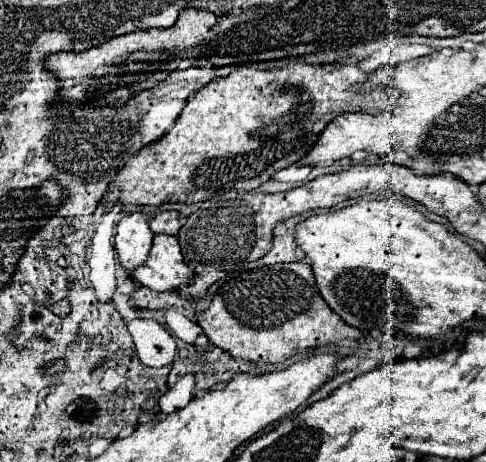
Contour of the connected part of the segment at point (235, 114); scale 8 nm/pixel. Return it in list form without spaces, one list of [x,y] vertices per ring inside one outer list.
[[[291,62],[281,70],[255,70],[251,66],[235,66],[227,78],[213,80],[201,88],[191,102],[185,104],[173,130],[157,142],[145,146],[135,154],[127,166],[115,176],[107,194],[119,190],[117,204],[125,206],[161,206],[161,204],[197,204],[229,190],[253,190],[267,182],[271,174],[287,168],[303,158],[313,142],[317,142],[321,130],[343,112],[381,114],[385,110],[385,98],[397,98],[397,90],[375,88],[369,94],[353,94],[351,86],[365,82],[367,72],[361,72],[355,64],[311,66],[305,62]]]

